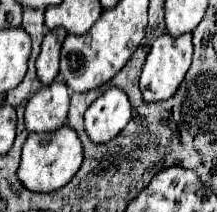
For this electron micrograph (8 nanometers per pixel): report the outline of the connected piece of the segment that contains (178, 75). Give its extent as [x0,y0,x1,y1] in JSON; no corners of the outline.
[140,33,192,101]

